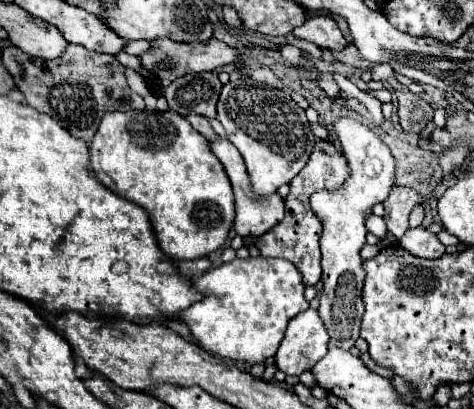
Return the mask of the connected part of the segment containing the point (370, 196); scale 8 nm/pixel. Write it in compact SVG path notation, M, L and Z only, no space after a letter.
M339 116L333 122L333 132L341 144L341 152L349 162L351 174L345 180L343 188L335 192L315 192L311 196L311 210L323 224L321 234L321 266L323 266L323 292L319 316L325 322L325 328L331 336L329 348L349 350L359 338L359 322L363 316L361 288L363 288L363 260L359 250L365 246L365 220L371 214L371 208L383 202L393 186L395 158L391 150L381 142L381 138L357 118Z

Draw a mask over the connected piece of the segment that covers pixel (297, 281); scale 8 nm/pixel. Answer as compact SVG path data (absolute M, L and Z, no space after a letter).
M235 258L229 264L221 264L219 268L207 270L203 276L193 278L191 284L203 294L203 300L195 302L187 310L179 312L179 322L187 324L193 340L207 350L209 354L221 356L221 358L231 358L231 360L241 360L249 364L259 364L265 362L267 358L275 356L287 322L297 316L299 312L309 308L309 302L305 300L305 284L301 280L301 272L295 268L295 264L283 260L283 258Z

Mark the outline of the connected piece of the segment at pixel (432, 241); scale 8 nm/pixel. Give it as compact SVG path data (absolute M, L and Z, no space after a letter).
M423 226L409 228L399 240L399 246L419 258L441 258L445 254L445 246L437 240L435 234L431 234Z

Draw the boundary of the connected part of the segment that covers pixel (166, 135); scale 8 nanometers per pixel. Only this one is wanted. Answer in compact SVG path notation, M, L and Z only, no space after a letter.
M169 110L107 112L101 118L95 138L89 146L89 154L91 168L101 184L105 184L113 194L147 210L157 244L169 258L195 260L225 244L235 218L231 184L221 162L211 154L209 142L197 130L193 130L183 116Z

